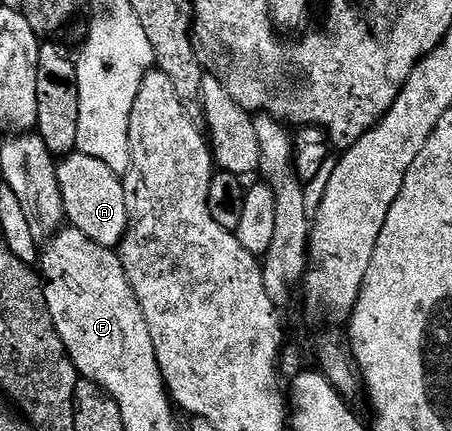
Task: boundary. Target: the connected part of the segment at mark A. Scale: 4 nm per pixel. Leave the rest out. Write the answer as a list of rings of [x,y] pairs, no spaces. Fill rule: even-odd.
[[[74,150],[60,161],[57,177],[65,203],[77,215],[76,227],[105,248],[116,249],[131,227],[129,196],[122,177],[107,162],[89,156],[84,150]]]

